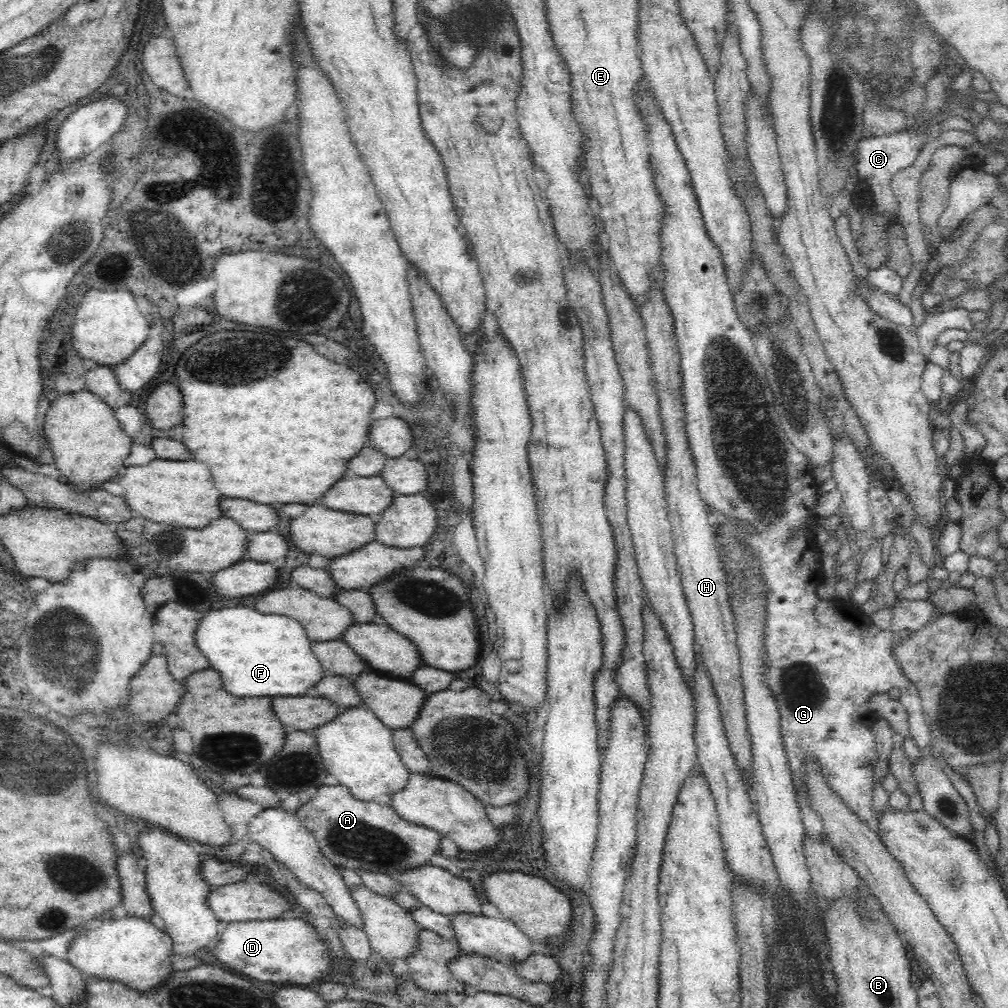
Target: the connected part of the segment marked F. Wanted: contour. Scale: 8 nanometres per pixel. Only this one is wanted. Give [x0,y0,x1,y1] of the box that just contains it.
[194,606,326,696]

